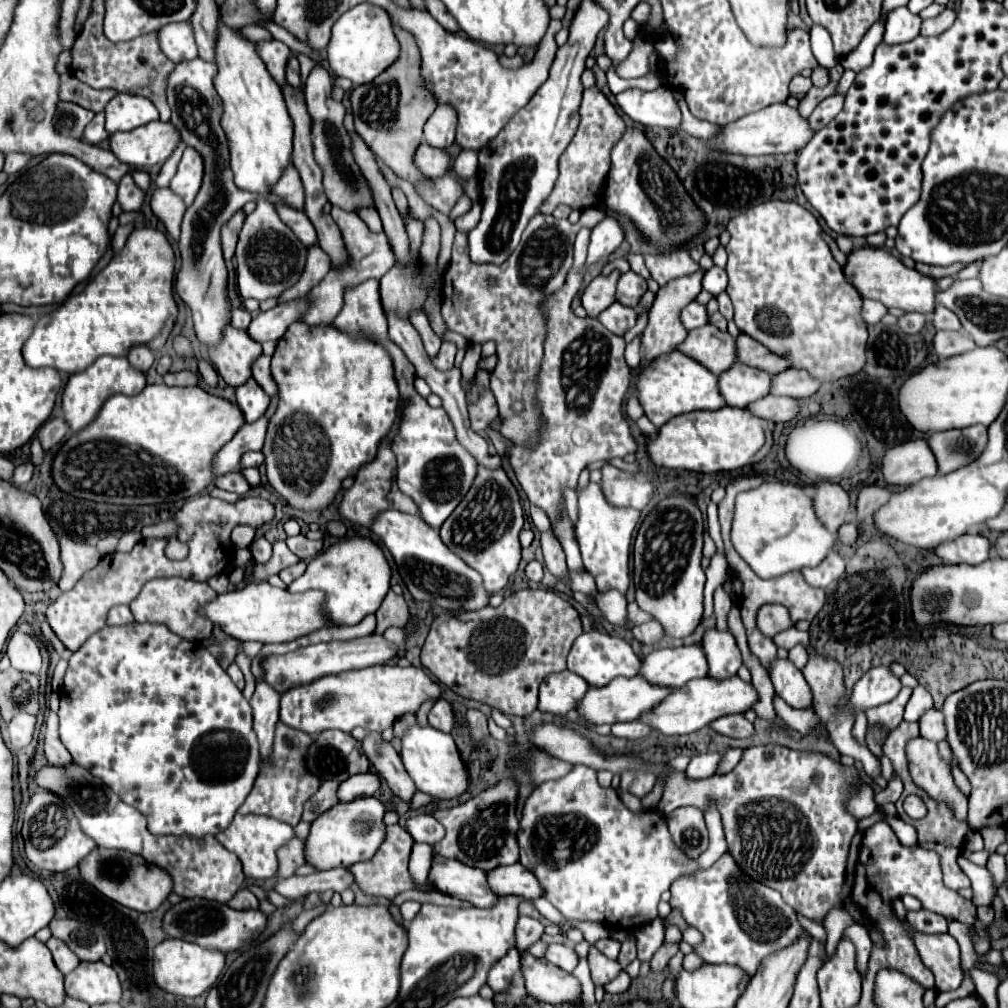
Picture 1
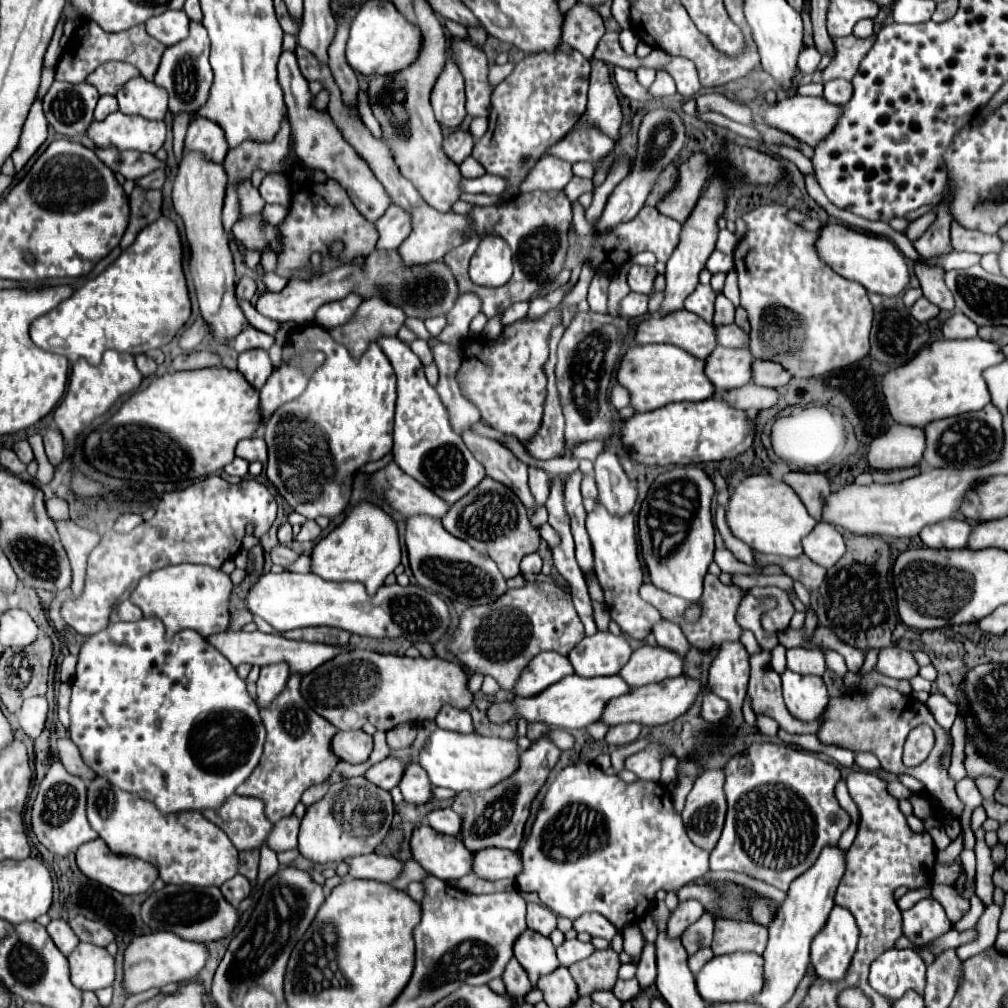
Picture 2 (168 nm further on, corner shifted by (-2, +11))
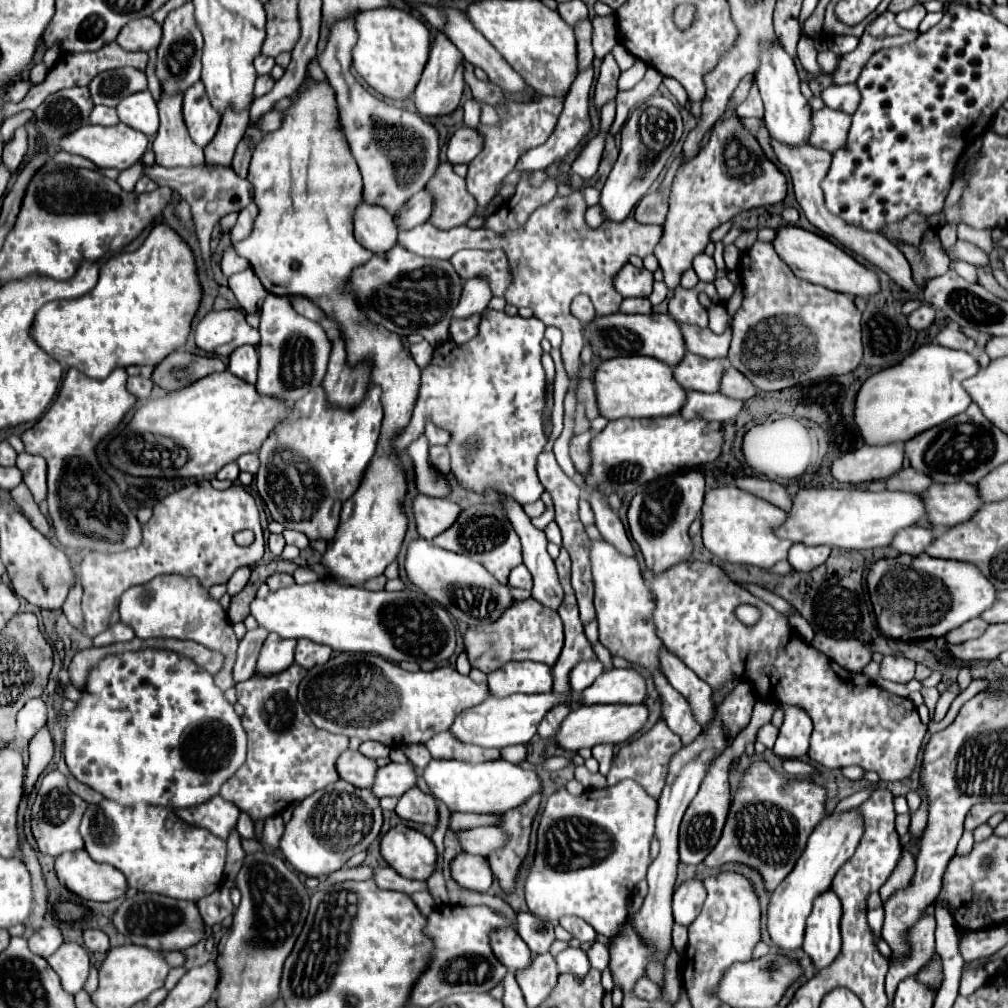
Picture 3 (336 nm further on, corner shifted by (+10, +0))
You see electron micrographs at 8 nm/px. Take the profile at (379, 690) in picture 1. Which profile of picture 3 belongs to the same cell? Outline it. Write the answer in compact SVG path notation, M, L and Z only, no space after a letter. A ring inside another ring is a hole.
M339 653L327 663L309 669L299 685L299 703L315 727L331 733L353 729L353 737L379 741L391 749L401 743L425 743L437 731L449 729L461 711L479 705L487 697L485 683L473 683L451 667L411 673L367 653ZM393 697L397 707L393 707Z

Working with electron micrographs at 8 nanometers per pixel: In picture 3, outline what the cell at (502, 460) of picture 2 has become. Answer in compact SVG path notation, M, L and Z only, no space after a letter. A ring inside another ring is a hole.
M501 495L501 503L503 503L503 509L507 511L507 517L513 525L513 529L517 531L519 539L521 539L521 545L523 545L523 563L525 567L531 571L533 575L533 597L545 605L545 607L551 607L551 609L557 609L561 605L561 599L563 599L563 591L561 591L561 585L559 585L559 579L557 579L557 571L555 571L555 563L553 559L549 557L547 553L547 537L541 529L533 527L531 525L531 519L527 517L527 513L523 511L523 507L513 501L511 497L507 495Z

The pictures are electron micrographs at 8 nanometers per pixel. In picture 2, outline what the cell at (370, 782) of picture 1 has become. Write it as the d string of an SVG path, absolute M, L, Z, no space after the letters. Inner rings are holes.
M389 756L381 760L379 764L371 766L365 772L365 778L383 790L391 790L401 782L401 772L405 772L405 762L401 758Z

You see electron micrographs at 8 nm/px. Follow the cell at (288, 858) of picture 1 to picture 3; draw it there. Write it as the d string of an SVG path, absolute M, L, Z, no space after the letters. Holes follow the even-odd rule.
M275 815L273 819L267 819L265 825L263 825L263 833L261 833L261 841L273 849L279 847L279 841L281 841L281 835L283 835L283 819L281 815Z

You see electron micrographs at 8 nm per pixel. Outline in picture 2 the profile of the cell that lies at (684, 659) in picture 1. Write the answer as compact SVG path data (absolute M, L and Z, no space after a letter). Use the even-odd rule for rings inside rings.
M643 644L633 652L619 674L625 676L631 688L637 688L651 682L663 682L665 678L681 676L683 664L683 658L667 648Z

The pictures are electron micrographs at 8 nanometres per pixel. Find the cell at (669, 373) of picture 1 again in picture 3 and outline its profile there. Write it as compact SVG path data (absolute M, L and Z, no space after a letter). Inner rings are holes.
M615 357L603 361L595 371L595 391L601 415L609 421L621 417L667 417L683 409L687 391L673 379L673 367L653 357Z

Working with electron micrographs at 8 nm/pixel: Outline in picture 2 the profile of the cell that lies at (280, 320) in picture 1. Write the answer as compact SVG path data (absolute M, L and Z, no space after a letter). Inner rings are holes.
M373 250L359 266L357 264L341 266L337 270L331 270L329 274L315 276L311 280L289 280L289 284L281 292L261 294L255 308L259 314L277 322L293 320L297 324L307 324L315 318L315 312L319 306L333 300L341 300L349 296L351 292L359 294L363 300L379 296L393 306L401 306L407 318L421 318L421 320L445 316L459 298L457 280L453 272L449 272L447 264L435 262L435 264L407 266L403 264L399 250L393 250L393 252Z

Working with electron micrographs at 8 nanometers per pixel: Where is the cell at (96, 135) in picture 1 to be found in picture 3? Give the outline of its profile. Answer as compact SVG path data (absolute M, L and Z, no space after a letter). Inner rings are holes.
M95 105L91 109L91 117L89 117L91 125L115 125L119 123L117 111L113 107L105 107L105 105Z

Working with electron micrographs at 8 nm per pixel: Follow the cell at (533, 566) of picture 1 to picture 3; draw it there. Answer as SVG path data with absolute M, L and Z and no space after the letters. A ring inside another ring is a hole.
M517 565L511 575L509 575L509 587L519 587L519 589L531 589L531 575L525 565Z

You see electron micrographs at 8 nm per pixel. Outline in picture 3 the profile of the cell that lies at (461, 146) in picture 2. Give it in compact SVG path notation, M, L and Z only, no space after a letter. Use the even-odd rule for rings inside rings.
M461 127L455 131L455 135L449 139L447 145L447 159L451 165L469 163L483 147L483 139L475 129Z

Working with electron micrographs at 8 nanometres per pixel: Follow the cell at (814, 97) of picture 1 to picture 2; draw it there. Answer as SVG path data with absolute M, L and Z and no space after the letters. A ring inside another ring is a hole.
M875 34L869 38L855 38L847 36L841 40L833 40L835 44L835 60L823 70L823 82L829 82L833 78L843 78L843 80L853 80L857 74L857 68L861 60L867 56L869 48L875 42Z

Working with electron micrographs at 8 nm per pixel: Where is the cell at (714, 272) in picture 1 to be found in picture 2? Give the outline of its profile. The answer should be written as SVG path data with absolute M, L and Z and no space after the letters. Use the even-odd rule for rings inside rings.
M715 250L709 260L707 260L707 268L711 274L717 274L717 272L729 272L733 268L733 256L727 256L719 250Z

